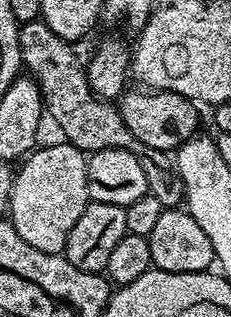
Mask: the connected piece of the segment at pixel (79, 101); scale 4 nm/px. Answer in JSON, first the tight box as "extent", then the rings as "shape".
{"extent":[18,21,186,208],"shape":[[[44,21],[23,22],[18,28],[18,43],[22,53],[22,65],[25,73],[39,86],[42,94],[42,105],[48,118],[62,129],[61,137],[71,142],[83,152],[93,152],[104,148],[120,148],[130,150],[140,160],[140,168],[144,168],[146,189],[156,200],[160,200],[163,208],[178,208],[183,205],[186,193],[184,184],[175,170],[171,155],[164,150],[148,148],[148,144],[140,144],[128,132],[128,124],[124,124],[122,114],[113,101],[98,98],[86,83],[86,68],[83,59],[78,59],[75,47],[65,42]]]}

